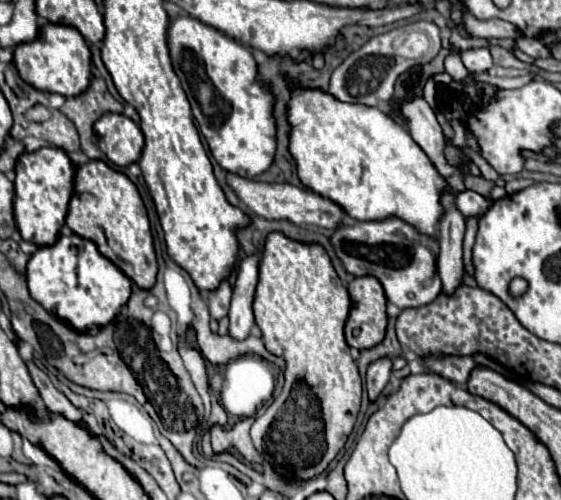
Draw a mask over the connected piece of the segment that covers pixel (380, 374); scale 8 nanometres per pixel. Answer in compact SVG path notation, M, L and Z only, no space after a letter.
M378 359L368 367L368 375L366 375L366 387L368 387L368 397L370 401L376 401L376 397L382 393L384 385L388 383L392 371L392 361L386 359Z

